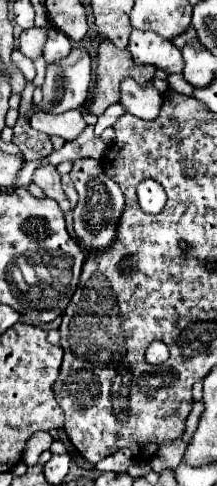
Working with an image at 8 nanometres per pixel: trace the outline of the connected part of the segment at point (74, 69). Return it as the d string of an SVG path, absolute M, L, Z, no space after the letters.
M75 47L67 59L47 67L45 83L43 83L43 99L37 103L29 115L37 111L37 107L47 113L63 113L67 109L77 109L85 103L87 91L91 83L91 55L85 49Z

